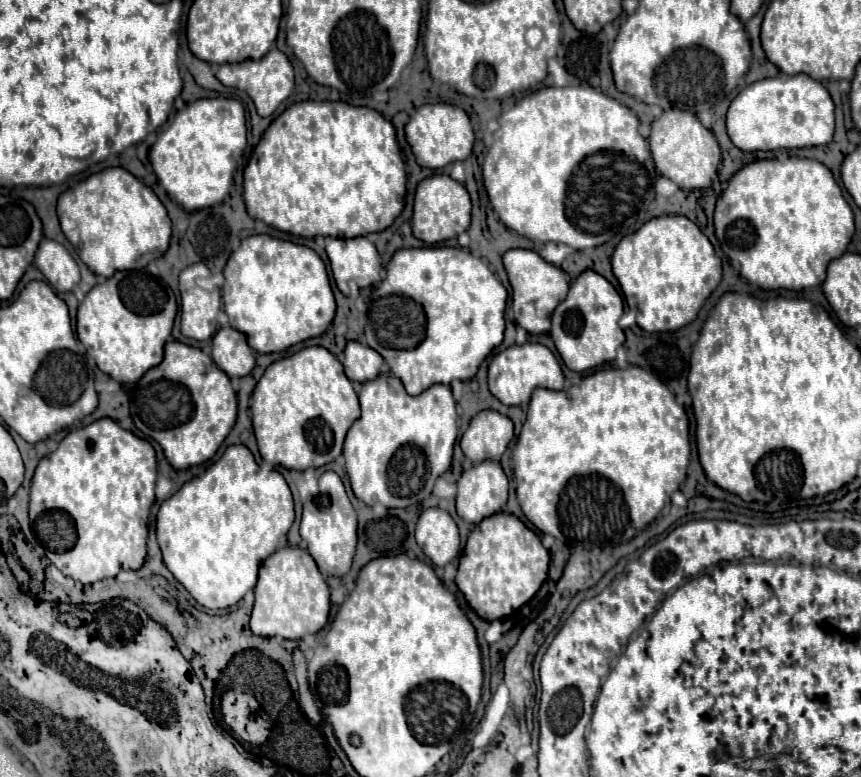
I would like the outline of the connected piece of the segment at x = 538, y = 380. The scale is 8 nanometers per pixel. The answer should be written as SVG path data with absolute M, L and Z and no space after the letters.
M526 342L522 346L510 346L498 352L488 366L488 386L492 396L496 396L506 406L522 406L530 402L530 394L534 388L562 390L564 374L556 360L556 356L542 344Z

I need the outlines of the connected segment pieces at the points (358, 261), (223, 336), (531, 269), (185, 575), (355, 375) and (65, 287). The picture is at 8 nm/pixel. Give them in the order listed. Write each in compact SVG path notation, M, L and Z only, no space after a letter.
M326 238L326 254L338 290L350 296L350 282L368 288L380 282L382 264L376 246L366 238Z
M226 326L214 334L212 344L212 360L220 370L224 370L230 378L246 376L254 368L254 354L238 330Z
M508 250L504 254L504 268L512 286L512 310L516 322L530 334L550 332L550 318L556 306L566 298L570 278L564 270L554 264L548 264L532 250Z
M238 444L228 446L218 462L214 462L206 474L186 482L172 498L162 502L156 516L158 546L164 556L166 568L172 576L190 592L190 596L204 608L228 608L244 598L248 590L254 588L258 578L260 562L264 562L272 552L276 552L294 522L292 492L282 478L272 468L262 468L256 464L252 452Z
M348 342L344 350L344 370L352 382L374 380L382 366L382 356L360 342Z
M42 238L34 264L56 292L70 292L80 282L78 264L70 256L70 252L54 240Z

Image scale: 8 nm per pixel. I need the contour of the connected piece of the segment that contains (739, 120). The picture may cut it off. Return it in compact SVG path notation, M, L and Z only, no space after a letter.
M778 74L746 86L732 100L726 114L726 132L742 152L822 146L834 136L834 102L828 90L810 76Z

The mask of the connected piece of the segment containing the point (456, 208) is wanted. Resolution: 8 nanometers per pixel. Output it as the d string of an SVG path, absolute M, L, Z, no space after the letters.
M436 174L418 184L412 214L412 234L426 242L436 244L462 234L470 226L470 196L466 188L446 174Z

